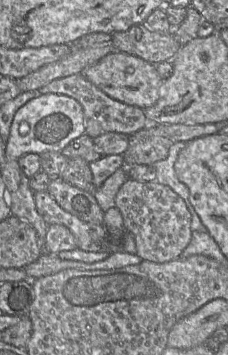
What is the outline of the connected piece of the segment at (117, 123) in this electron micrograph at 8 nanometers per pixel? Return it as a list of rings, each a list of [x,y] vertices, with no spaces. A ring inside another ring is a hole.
[[[82,73],[53,80],[38,91],[42,95],[61,94],[78,101],[83,108],[85,134],[92,138],[108,132],[123,133],[130,136],[149,125],[143,109],[111,98],[88,81]]]

